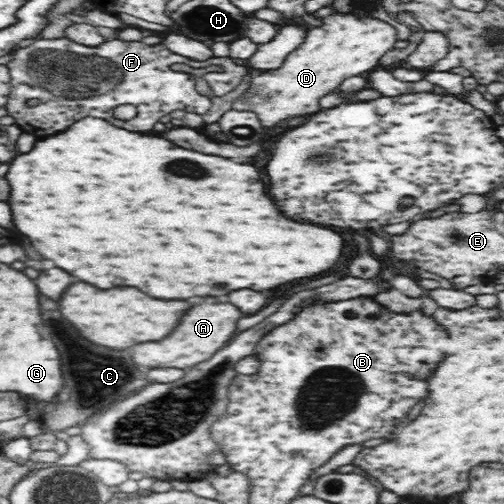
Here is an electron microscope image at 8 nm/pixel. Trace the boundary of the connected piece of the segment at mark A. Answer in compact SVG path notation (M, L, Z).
M194 304L178 322L178 326L160 342L146 342L128 348L132 362L146 368L188 368L202 360L208 360L216 350L220 350L236 332L236 322L240 312L232 304Z

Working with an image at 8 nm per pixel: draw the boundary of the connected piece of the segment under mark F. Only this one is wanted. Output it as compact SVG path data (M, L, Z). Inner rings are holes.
M66 37L36 39L12 53L13 59L7 64L11 73L11 93L4 107L24 132L32 132L32 128L42 130L42 136L36 138L62 132L87 116L104 118L130 132L150 132L166 112L208 112L212 100L220 100L220 96L232 92L246 76L246 66L234 64L232 58L192 62L190 58L176 56L164 46L163 43L148 46L142 41L118 38L105 40L100 46L76 44ZM188 68L200 68L208 92L196 88L196 72L188 72ZM36 98L40 100L38 106L26 104ZM123 104L136 106L136 118L126 122L116 120L114 109Z

